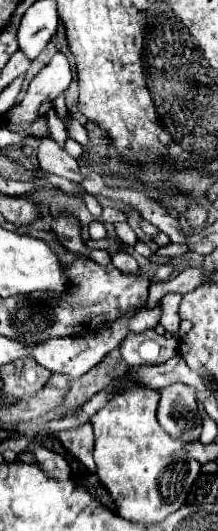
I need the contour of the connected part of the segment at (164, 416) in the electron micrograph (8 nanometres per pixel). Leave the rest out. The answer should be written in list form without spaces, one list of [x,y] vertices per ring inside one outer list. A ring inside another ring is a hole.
[[[174,382],[170,386],[160,388],[158,394],[160,394],[160,402],[158,402],[158,422],[160,422],[160,426],[176,440],[184,438],[186,434],[194,434],[194,440],[198,440],[198,434],[202,430],[202,414],[198,410],[196,388],[186,386],[182,382]]]

